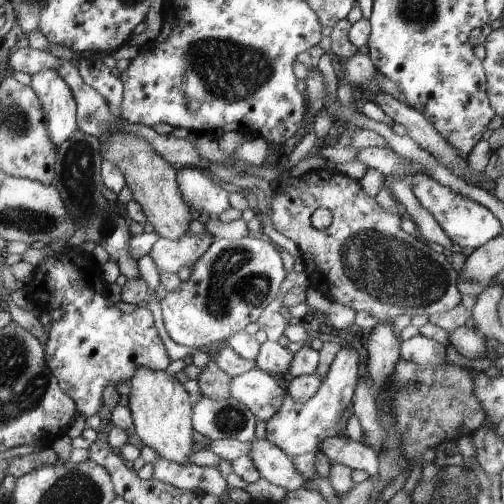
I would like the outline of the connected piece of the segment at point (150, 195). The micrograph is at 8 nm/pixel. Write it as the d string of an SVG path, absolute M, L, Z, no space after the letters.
M112 132L104 144L101 144L100 154L103 160L112 162L126 180L126 186L133 190L133 200L142 206L146 218L159 237L168 240L180 240L182 236L190 236L190 222L198 219L196 213L182 200L177 182L177 168L156 154L152 146L140 136L128 132Z

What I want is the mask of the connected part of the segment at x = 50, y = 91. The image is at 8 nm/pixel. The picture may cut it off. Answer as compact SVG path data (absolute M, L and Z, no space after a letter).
M44 68L32 75L30 87L40 100L48 136L58 148L78 129L78 108L74 94L68 83L62 80L60 72L54 68Z

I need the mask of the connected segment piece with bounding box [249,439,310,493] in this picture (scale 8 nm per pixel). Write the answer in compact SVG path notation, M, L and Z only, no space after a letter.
M254 439L252 446L249 456L261 478L266 478L270 484L282 486L289 493L304 487L310 480L298 472L288 453L274 446L270 441Z

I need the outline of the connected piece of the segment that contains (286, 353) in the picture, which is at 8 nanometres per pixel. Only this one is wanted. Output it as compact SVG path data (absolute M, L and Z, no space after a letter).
M269 339L260 345L255 361L257 368L277 378L288 377L293 352Z

